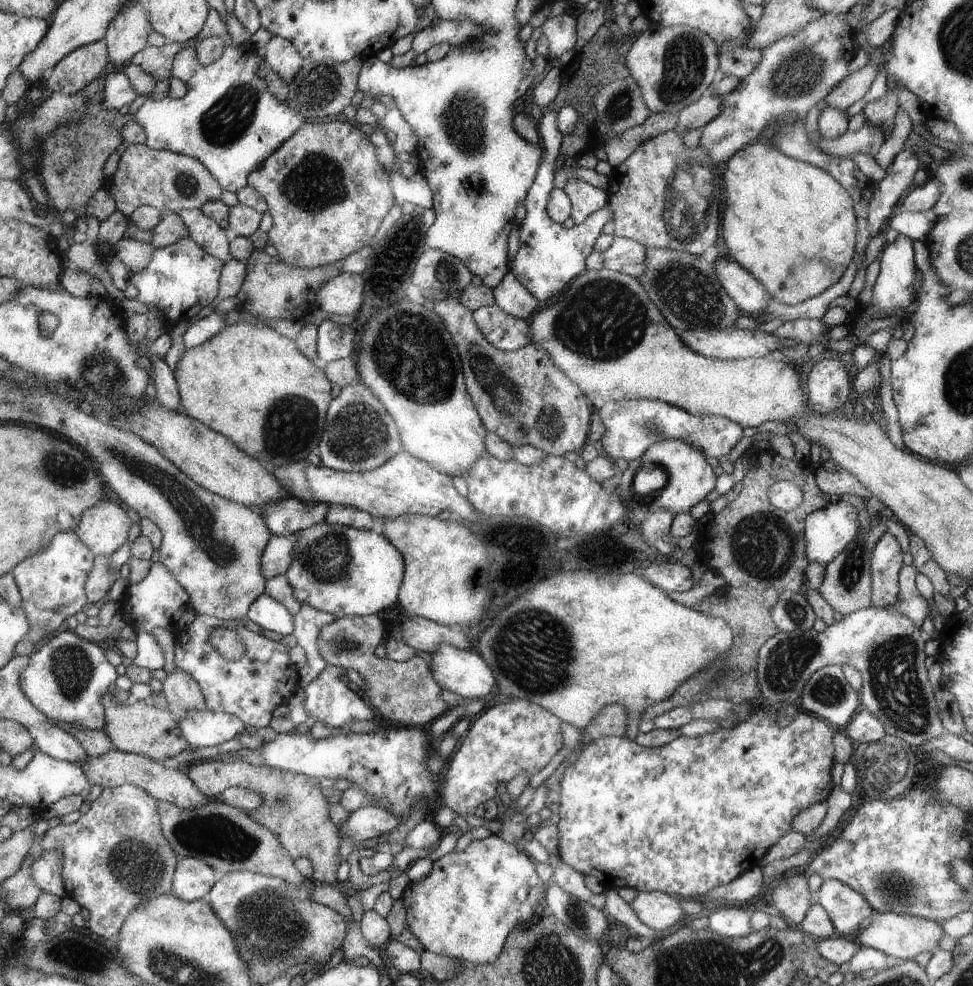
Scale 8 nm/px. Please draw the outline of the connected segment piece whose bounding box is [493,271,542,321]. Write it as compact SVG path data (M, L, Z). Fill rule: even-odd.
M512 271L504 276L498 287L493 288L495 304L506 314L530 320L533 314L540 310L542 304L534 298L522 283L514 276Z

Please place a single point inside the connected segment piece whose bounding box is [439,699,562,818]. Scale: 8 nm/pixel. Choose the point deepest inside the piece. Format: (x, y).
(517, 736)

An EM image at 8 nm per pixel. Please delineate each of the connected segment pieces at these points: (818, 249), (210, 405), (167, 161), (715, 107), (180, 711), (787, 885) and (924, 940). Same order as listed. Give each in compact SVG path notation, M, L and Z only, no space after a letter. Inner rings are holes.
M748 143L721 167L725 192L723 237L729 258L757 277L774 299L787 305L822 294L843 278L857 254L859 232L855 200L848 188L816 165L787 157L774 145Z
M256 321L223 328L201 345L186 347L173 370L183 412L233 441L248 456L257 457L271 469L307 458L319 446L326 408L331 404L332 383L322 365L312 361L292 339Z
M148 143L128 146L120 157L116 172L106 178L104 188L114 197L117 210L127 218L140 205L177 213L200 209L204 203L217 201L224 192L219 180L195 157L151 149Z
M706 93L677 114L677 128L674 131L681 134L683 130L702 129L722 111L723 96Z
M178 668L167 674L162 693L166 710L173 714L176 721L184 719L189 711L208 711L199 684Z
M804 874L783 878L772 894L774 906L788 924L800 924L812 906L812 894Z
M880 913L878 920L868 922L866 926L859 928L856 934L856 941L862 947L872 947L880 949L883 953L888 955L895 955L900 962L914 959L920 952L936 952L939 950L940 938L944 936L942 923L930 919L913 917L910 915L903 915L899 913Z

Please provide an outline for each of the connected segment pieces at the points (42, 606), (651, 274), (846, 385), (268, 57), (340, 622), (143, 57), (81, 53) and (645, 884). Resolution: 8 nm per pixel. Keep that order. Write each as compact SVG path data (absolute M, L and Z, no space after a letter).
M62 532L56 536L55 540L45 551L24 559L24 562L20 563L12 572L23 594L22 607L24 614L27 616L27 621L31 627L43 629L46 634L45 638L47 638L47 634L52 634L52 632L58 633L60 626L64 624L64 620L68 616L72 616L72 614L76 614L84 608L87 595L87 592L84 592L84 582L87 582L88 576L90 576L90 572L95 566L95 557L95 553L80 540L76 532Z
M647 247L645 274L638 280L647 289L650 299L666 317L668 324L678 332L694 329L729 331L740 318L739 305L731 296L715 272L715 265L702 256L691 255L670 249Z
M840 360L818 362L807 378L810 404L818 412L838 411L850 396L852 382Z
M272 37L263 53L268 66L286 84L290 84L294 80L296 73L306 63L305 58L296 50L296 47L282 37Z
M376 613L366 616L346 616L324 625L318 634L317 645L320 654L328 665L352 668L368 684L365 692L368 704L376 708L381 718L392 722L414 726L430 726L438 718L448 714L452 709L442 699L442 688L432 678L429 664L424 658L414 655L407 661L381 659L375 655L376 647L387 632L382 620Z
M167 43L157 47L148 44L130 60L133 65L138 65L142 70L152 75L156 82L169 81L172 78L172 71L175 70L174 58L186 44Z
M103 40L72 51L49 72L44 88L48 94L63 92L71 95L84 90L108 66L110 60L107 51L107 44Z
M763 704L762 710L756 709L745 721L737 722L733 729L718 729L712 734L698 738L682 735L676 740L661 747L645 747L635 740L624 737L600 737L590 743L575 762L569 763L563 772L560 781L560 819L557 823L559 832L559 845L557 854L561 862L567 867L577 870L581 875L593 876L606 888L618 890L622 887L636 888L638 891L662 891L669 895L683 896L686 900L704 900L708 891L720 885L731 883L743 872L758 867L764 854L774 844L790 833L793 818L805 808L826 800L832 788L830 768L834 762L834 730L820 717L802 710L793 717L792 723L785 728L780 728L776 720L780 709L777 706Z

